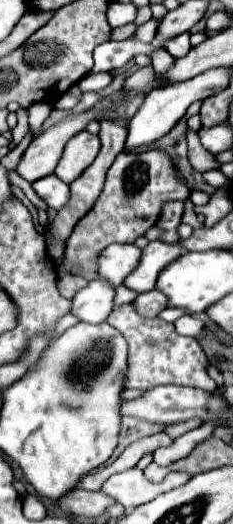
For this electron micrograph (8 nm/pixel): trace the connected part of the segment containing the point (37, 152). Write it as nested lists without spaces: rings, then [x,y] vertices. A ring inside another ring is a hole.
[[[90,108],[80,114],[70,114],[60,122],[56,122],[52,128],[36,134],[16,168],[18,174],[28,182],[36,182],[44,176],[50,176],[58,166],[58,160],[62,158],[66,142],[74,134],[86,130],[86,126],[92,120],[100,122],[106,116],[108,116],[108,108]]]

